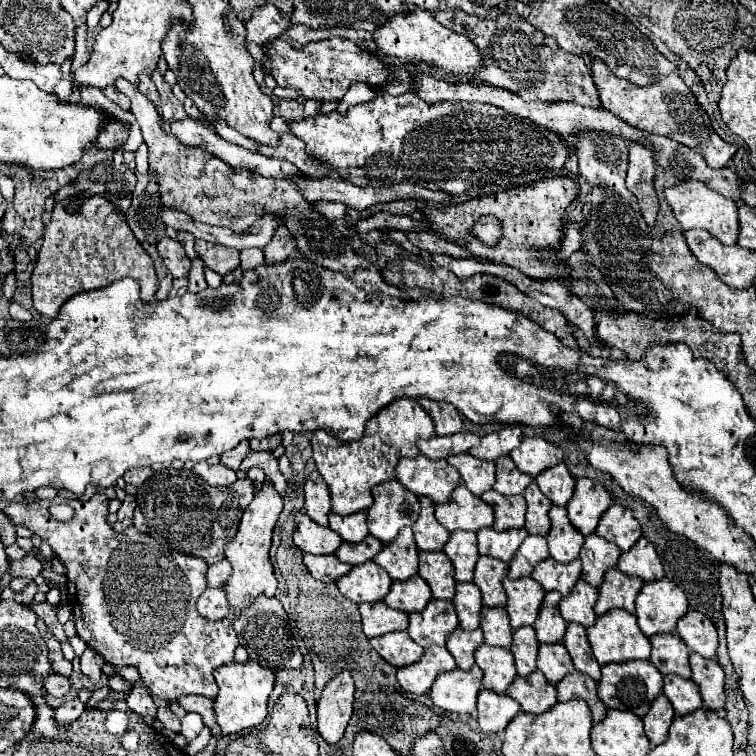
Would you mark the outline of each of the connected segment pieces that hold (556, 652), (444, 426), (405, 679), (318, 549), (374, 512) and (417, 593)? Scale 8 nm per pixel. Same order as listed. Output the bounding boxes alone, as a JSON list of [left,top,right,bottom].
[[537,643,575,685],[419,399,463,435],[397,645,455,695],[293,511,343,555],[367,479,419,543],[385,575,431,613]]

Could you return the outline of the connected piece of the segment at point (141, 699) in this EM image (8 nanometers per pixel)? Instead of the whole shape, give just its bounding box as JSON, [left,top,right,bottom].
[125,685,157,717]

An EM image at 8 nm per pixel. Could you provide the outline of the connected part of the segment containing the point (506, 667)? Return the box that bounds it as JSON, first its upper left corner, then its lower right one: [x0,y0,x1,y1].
[475,645,515,693]

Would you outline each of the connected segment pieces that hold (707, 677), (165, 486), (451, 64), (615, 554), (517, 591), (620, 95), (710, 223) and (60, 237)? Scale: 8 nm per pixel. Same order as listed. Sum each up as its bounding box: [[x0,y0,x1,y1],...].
[[689,653,725,711],[133,467,255,565],[373,7,479,73],[579,533,621,587],[503,577,545,629],[589,55,737,169],[663,181,739,245],[33,195,157,315]]

